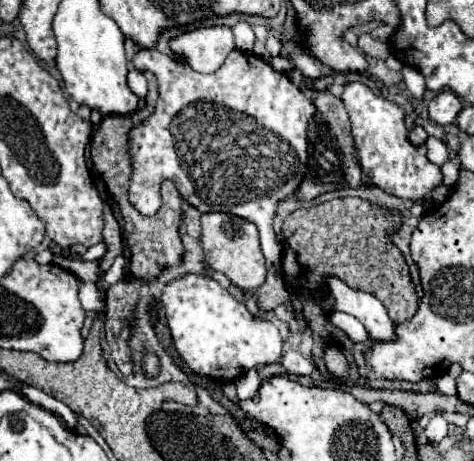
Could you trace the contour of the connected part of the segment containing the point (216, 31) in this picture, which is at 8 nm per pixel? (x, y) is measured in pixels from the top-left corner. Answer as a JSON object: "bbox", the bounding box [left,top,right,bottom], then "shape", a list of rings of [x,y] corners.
{"bbox":[170,27,234,73],"shape":[[[200,27],[172,39],[170,47],[194,71],[214,73],[234,49],[234,35],[228,27]]]}

